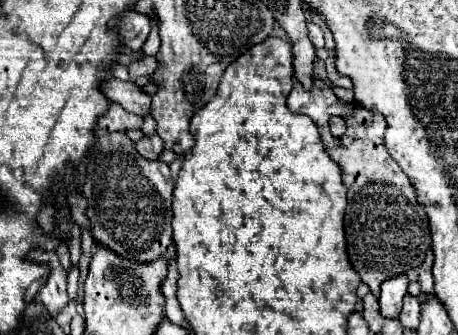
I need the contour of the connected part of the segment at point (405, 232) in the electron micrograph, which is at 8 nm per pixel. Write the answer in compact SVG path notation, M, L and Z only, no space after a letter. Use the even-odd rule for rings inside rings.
M293 76L293 90L287 98L287 108L295 114L309 116L317 124L327 154L341 168L343 184L349 190L349 204L345 212L347 254L361 280L377 296L383 280L421 266L425 250L431 244L429 218L417 200L417 192L385 148L385 118L361 108L357 102L339 100L331 86L319 78L313 80L311 90L305 90ZM333 114L339 114L347 122L347 132L339 138L331 136L327 128L327 120Z

